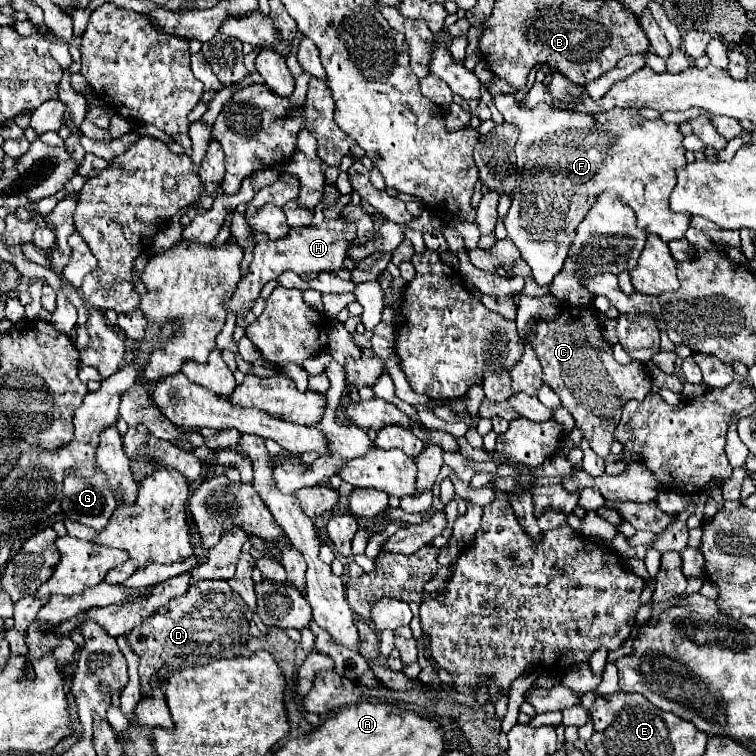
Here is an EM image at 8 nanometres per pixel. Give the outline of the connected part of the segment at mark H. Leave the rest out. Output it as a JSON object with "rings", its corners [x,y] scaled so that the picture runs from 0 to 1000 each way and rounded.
{"rings":[[[451,288],[443,291],[427,291],[419,302],[385,302],[385,307],[372,317],[356,317],[348,310],[335,310],[337,325],[335,325],[335,344],[329,349],[327,362],[316,370],[311,378],[311,386],[306,397],[298,399],[298,410],[308,415],[319,415],[332,410],[335,399],[343,394],[345,381],[361,370],[369,368],[377,357],[388,357],[390,362],[409,362],[409,360],[433,360],[433,357],[451,357],[456,336],[462,323],[470,317],[470,296],[456,294]]]}

